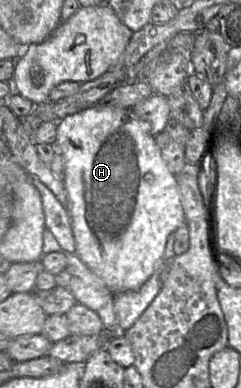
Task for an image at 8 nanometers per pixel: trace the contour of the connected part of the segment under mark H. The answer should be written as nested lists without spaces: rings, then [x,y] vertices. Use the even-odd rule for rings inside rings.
[[[97,103],[86,110],[68,115],[58,121],[57,139],[54,144],[64,160],[66,167],[66,177],[64,180],[68,194],[67,210],[70,215],[71,227],[76,244],[76,254],[80,260],[100,277],[106,286],[113,292],[119,293],[139,289],[156,270],[156,263],[162,258],[168,235],[175,232],[185,223],[185,215],[182,208],[180,194],[176,177],[168,169],[162,158],[160,149],[155,141],[151,125],[146,120],[137,117],[131,108],[119,108],[102,103]]]

